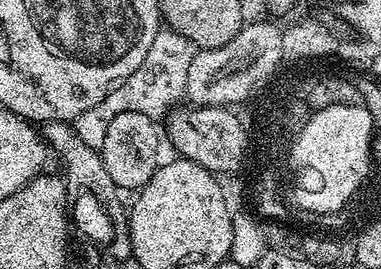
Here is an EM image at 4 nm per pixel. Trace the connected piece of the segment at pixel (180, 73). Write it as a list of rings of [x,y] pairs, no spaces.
[[[162,28],[151,42],[147,57],[140,63],[139,68],[120,84],[114,85],[103,101],[76,117],[73,125],[79,138],[90,148],[100,151],[104,135],[107,134],[107,129],[116,115],[137,113],[146,114],[156,121],[164,119],[184,97],[189,67],[196,51],[197,47],[185,36],[173,29]]]

